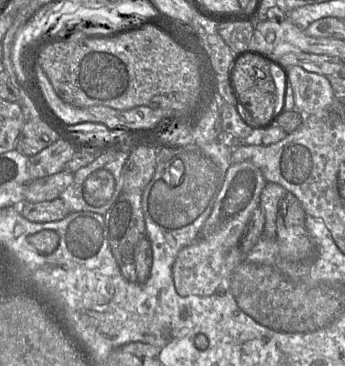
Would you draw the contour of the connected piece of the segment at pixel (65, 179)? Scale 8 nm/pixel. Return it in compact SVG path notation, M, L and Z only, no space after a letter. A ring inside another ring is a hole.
M62 170L53 175L33 179L25 190L24 202L51 201L73 182L74 173Z

